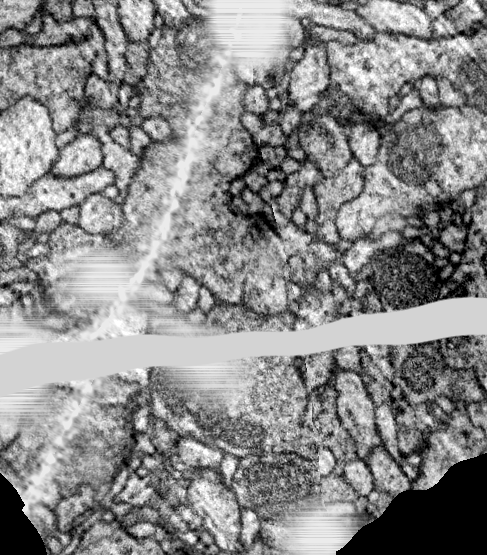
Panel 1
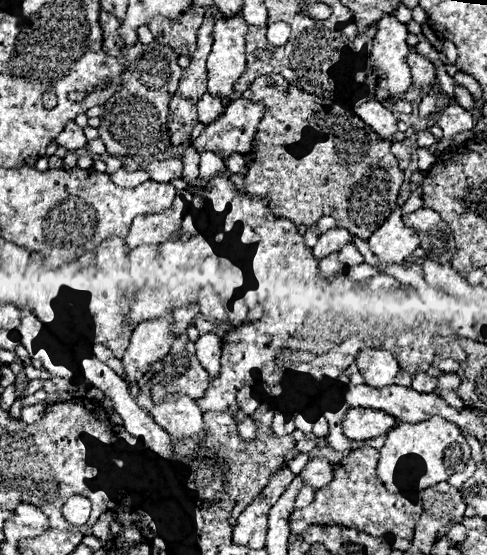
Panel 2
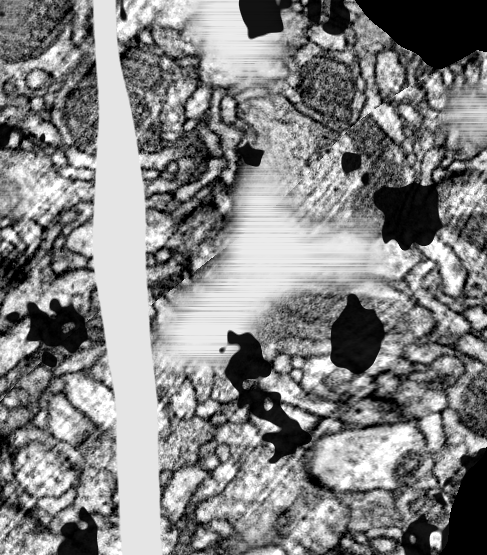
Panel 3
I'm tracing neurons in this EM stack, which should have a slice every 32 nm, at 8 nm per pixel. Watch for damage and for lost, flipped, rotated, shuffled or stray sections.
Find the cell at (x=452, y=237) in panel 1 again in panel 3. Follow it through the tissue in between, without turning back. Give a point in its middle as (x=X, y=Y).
(x=16, y=110)

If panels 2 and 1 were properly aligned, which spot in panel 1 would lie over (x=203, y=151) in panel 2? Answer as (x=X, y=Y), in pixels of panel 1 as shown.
(x=332, y=291)

